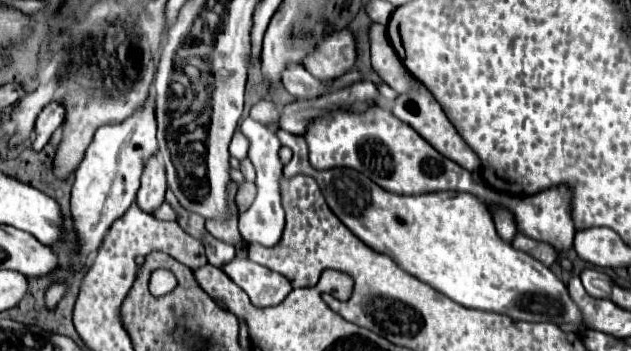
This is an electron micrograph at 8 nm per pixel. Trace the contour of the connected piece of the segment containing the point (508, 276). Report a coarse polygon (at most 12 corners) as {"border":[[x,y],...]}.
{"border":[[308,175],[360,241],[470,309],[574,323],[546,265],[472,193]]}

